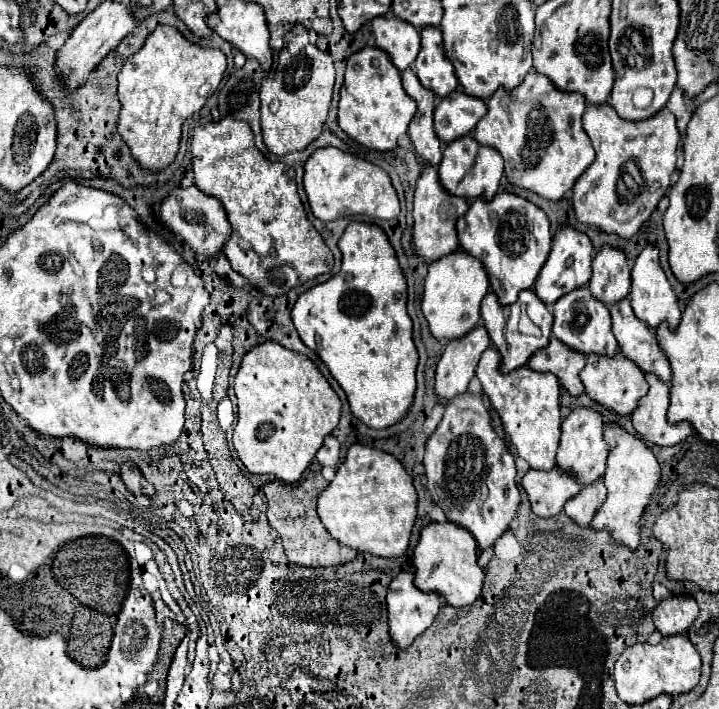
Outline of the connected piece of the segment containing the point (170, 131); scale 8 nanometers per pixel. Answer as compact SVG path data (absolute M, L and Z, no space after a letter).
M157 26L147 36L145 46L125 62L123 70L119 72L119 92L117 94L121 102L121 112L117 120L117 134L125 140L133 160L137 160L137 164L143 170L159 172L171 166L171 162L177 156L183 122L205 106L207 98L217 90L217 84L221 82L225 68L227 68L227 60L221 50L199 48L191 44L189 40L185 40L181 32L171 26Z

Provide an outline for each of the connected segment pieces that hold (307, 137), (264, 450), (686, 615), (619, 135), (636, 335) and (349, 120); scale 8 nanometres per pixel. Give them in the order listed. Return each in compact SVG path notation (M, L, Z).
M295 26L285 34L285 46L279 52L279 64L273 78L261 84L261 130L267 150L275 156L305 150L321 132L333 98L335 68L329 54L309 44L307 30Z
M265 340L243 356L233 388L239 408L233 446L239 460L251 474L273 474L287 484L297 482L339 422L341 402L327 378L307 356Z
M669 594L655 606L653 622L663 636L685 634L697 614L697 602L689 594Z
M607 102L589 104L583 114L583 128L591 138L597 156L573 186L571 202L577 220L603 232L631 238L657 208L657 202L665 196L671 184L669 176L675 170L675 152L681 136L675 124L675 116L667 108L661 108L647 120L631 122L619 118L615 108Z
M629 298L609 306L609 312L613 318L613 334L619 342L621 352L631 358L643 372L653 372L661 380L669 382L669 360L665 360L665 352L661 352L661 346L657 344L655 330L637 320Z
M363 48L347 58L345 82L339 98L339 128L347 136L371 150L395 150L397 140L407 132L413 114L415 100L401 88L399 70L393 66L385 50Z

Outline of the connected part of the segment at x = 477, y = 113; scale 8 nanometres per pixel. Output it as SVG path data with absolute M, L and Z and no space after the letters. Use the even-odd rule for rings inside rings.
M457 88L439 102L435 110L435 132L449 144L461 136L467 136L485 112L487 106L483 100L473 100L473 96L465 96L465 92Z

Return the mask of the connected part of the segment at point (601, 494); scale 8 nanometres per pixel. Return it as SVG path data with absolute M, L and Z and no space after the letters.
M603 478L597 480L597 484L589 484L589 488L581 488L581 492L565 504L567 516L581 526L589 526L597 508L605 500L605 492L607 490L605 490L605 484L603 484Z

